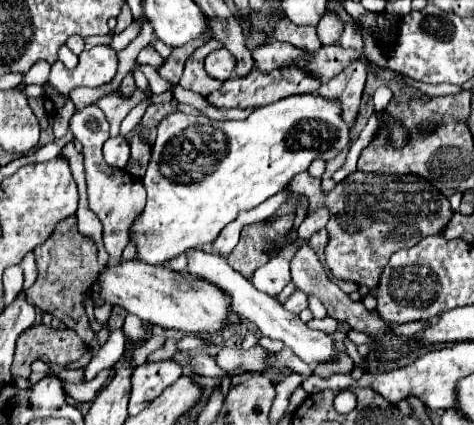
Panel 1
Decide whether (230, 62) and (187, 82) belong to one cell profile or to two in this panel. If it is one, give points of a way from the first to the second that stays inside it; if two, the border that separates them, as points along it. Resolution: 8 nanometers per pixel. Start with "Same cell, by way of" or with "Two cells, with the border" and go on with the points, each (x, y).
Two cells, with the border (223, 48), (218, 49), (217, 51), (212, 51), (212, 53), (210, 53), (205, 58), (206, 73), (210, 77), (213, 77), (214, 79), (223, 82)

